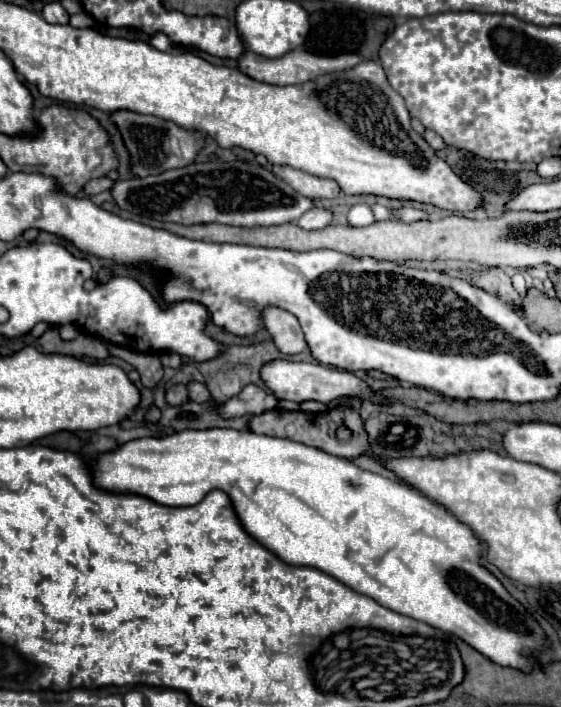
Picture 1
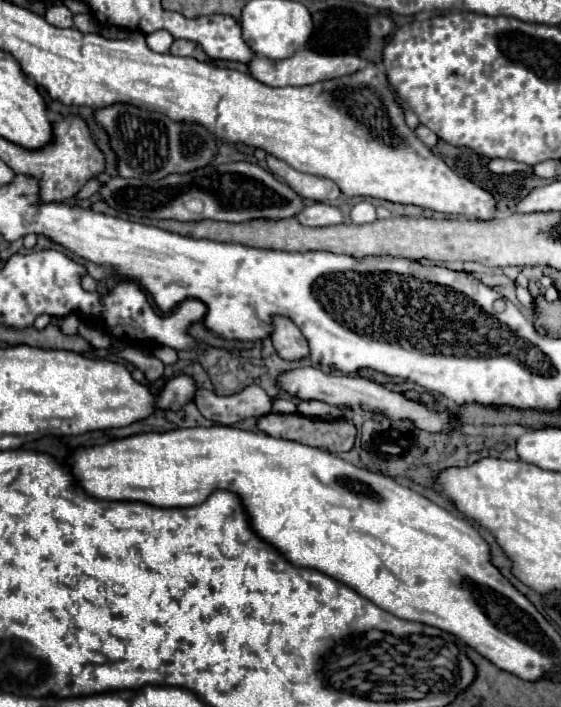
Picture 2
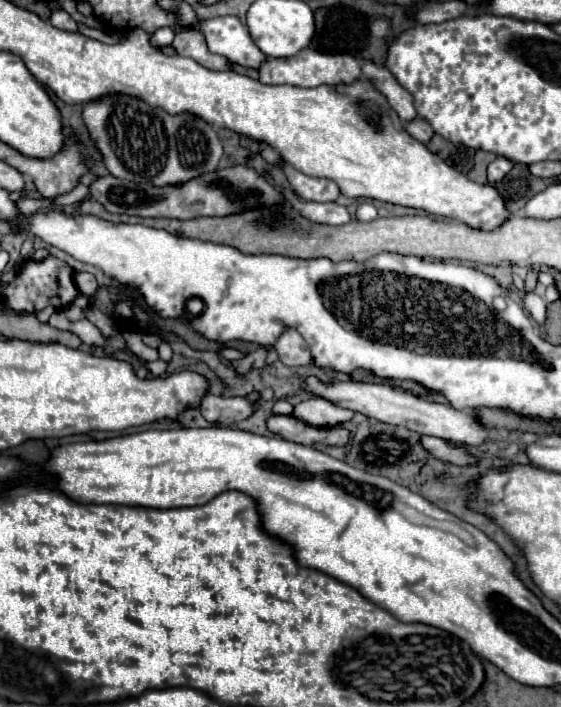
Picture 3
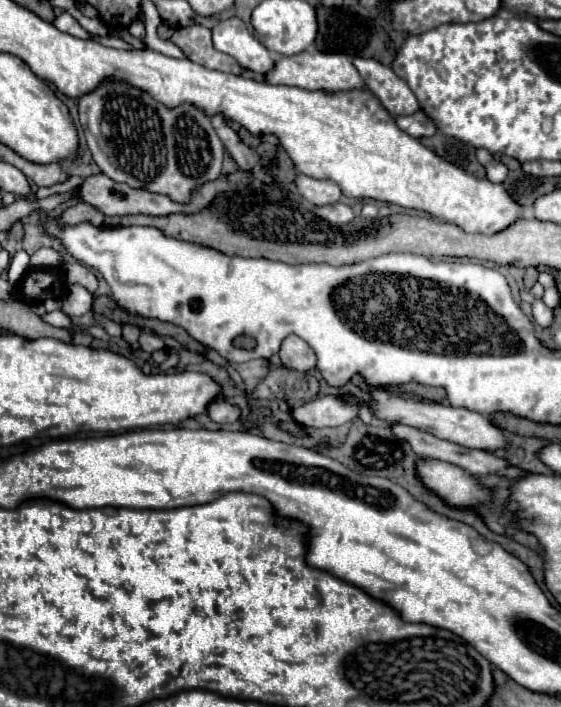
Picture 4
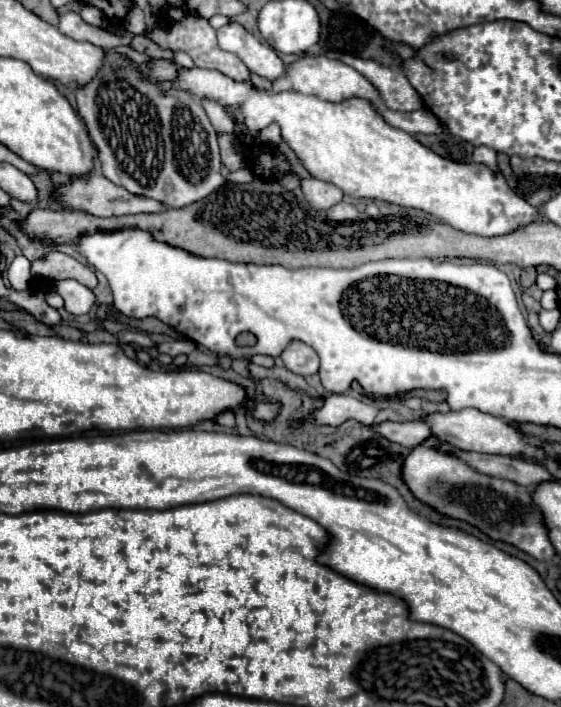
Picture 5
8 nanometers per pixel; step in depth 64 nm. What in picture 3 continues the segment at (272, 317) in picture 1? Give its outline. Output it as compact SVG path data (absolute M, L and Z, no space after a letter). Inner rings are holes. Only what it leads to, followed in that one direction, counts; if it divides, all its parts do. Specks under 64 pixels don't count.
M286 328L284 334L278 338L276 352L280 356L280 362L286 366L308 366L308 364L312 364L312 354L310 354L308 344L292 328Z

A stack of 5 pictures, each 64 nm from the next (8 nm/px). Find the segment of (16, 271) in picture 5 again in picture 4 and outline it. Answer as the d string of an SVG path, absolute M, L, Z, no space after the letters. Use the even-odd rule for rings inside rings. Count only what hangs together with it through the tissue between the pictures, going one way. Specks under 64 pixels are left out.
M20 250L14 258L12 258L12 262L10 262L10 266L8 266L8 282L10 282L10 286L20 286L20 280L26 276L26 272L28 272L28 264L30 264L30 256L24 252L24 250Z

